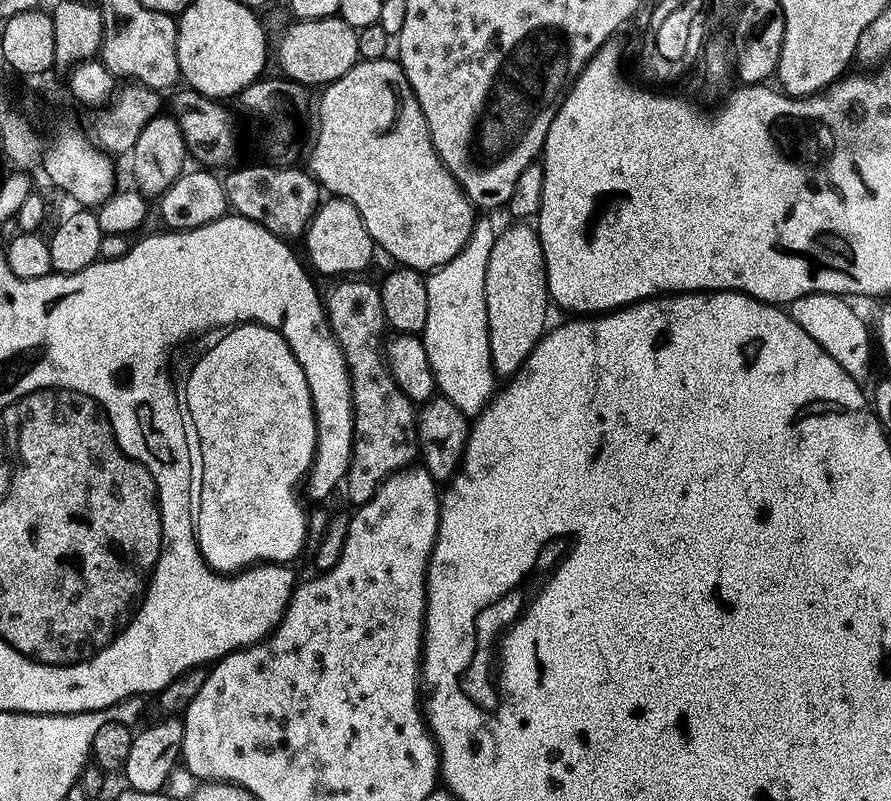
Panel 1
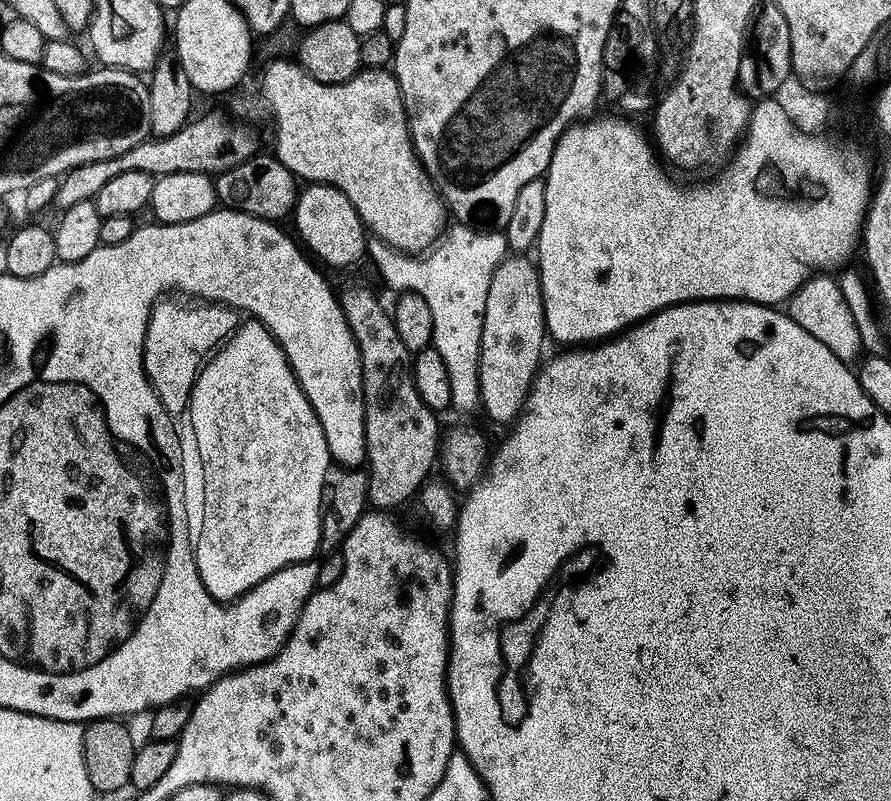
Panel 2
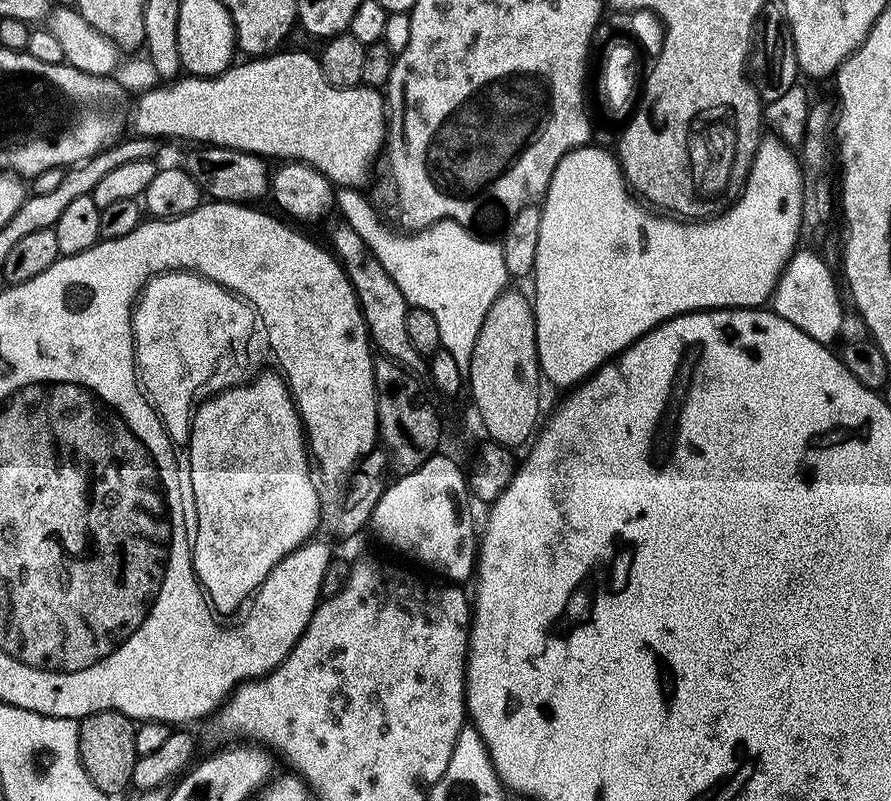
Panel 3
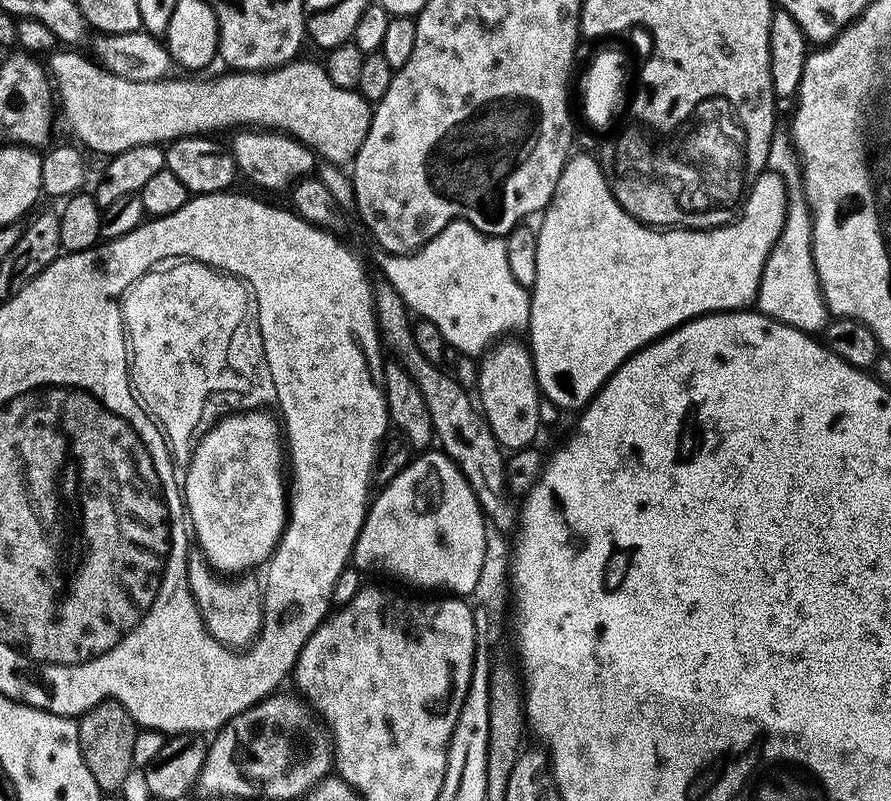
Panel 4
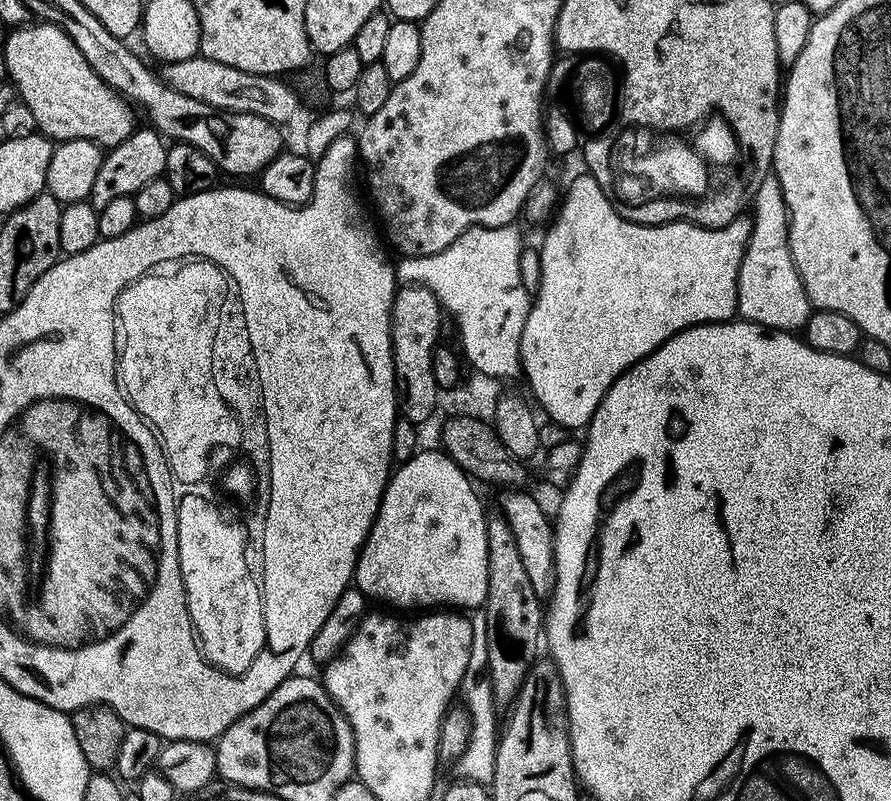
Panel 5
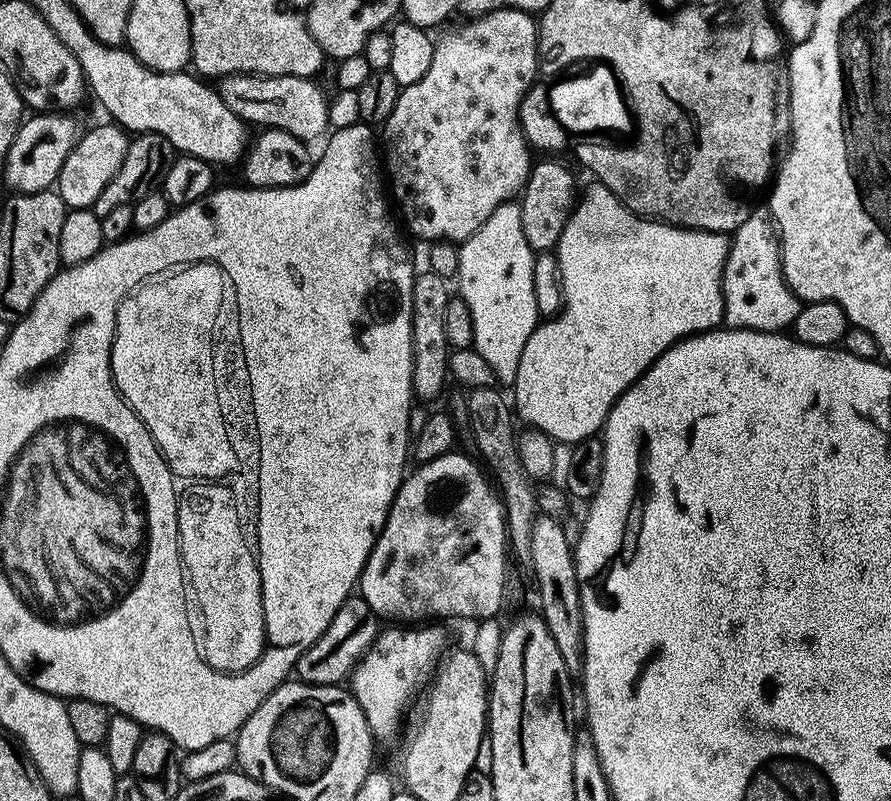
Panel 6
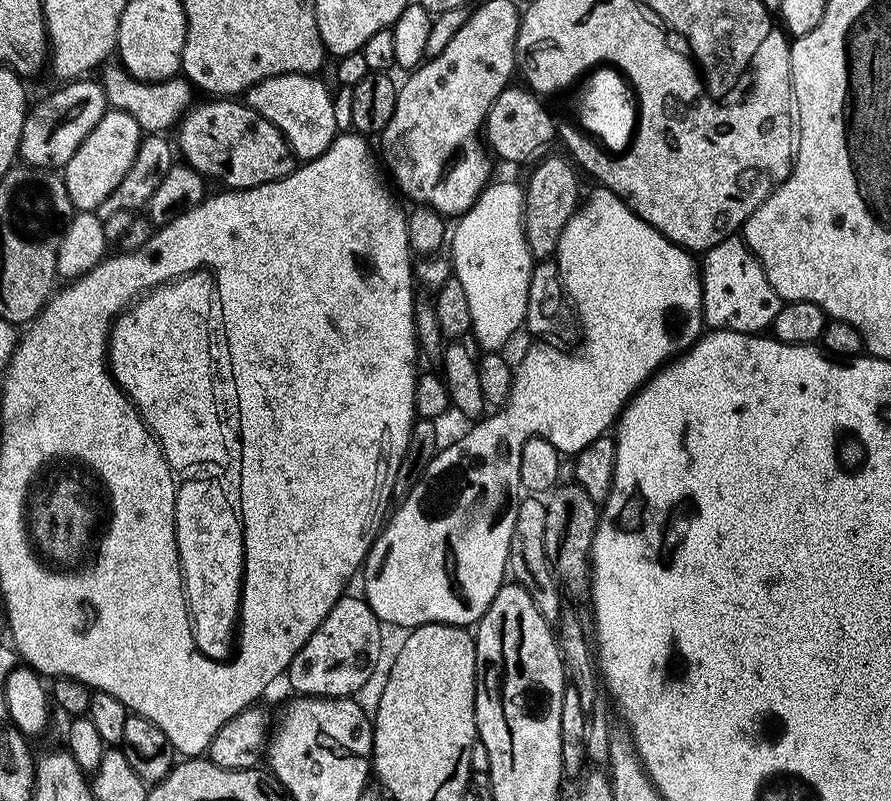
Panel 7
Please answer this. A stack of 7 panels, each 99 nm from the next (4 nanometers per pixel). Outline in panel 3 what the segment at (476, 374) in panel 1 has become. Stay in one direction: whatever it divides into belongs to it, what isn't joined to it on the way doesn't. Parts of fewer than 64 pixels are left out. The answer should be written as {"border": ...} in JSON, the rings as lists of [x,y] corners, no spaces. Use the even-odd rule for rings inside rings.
{"border":[[[340,186],[335,189],[334,208],[337,213],[340,211],[339,219],[348,224],[350,230],[354,230],[358,238],[362,238],[362,242],[366,242],[370,254],[374,254],[374,258],[378,258],[378,262],[382,264],[382,270],[386,270],[386,274],[394,278],[394,286],[402,290],[408,305],[430,310],[438,326],[441,348],[450,350],[454,362],[467,370],[470,366],[470,354],[474,354],[474,342],[478,342],[478,330],[482,330],[482,322],[486,322],[490,306],[494,306],[500,293],[509,287],[510,277],[499,243],[495,239],[488,240],[492,238],[485,238],[473,229],[463,228],[461,224],[450,219],[440,220],[429,228],[421,228],[411,234],[403,234],[398,230],[391,232],[386,225],[380,224],[375,210],[360,191],[359,187]]]}

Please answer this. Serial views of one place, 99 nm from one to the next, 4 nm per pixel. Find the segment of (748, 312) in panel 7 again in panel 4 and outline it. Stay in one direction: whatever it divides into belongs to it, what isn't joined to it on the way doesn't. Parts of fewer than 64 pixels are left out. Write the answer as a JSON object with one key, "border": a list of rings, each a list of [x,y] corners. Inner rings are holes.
{"border":[[[777,130],[767,141],[766,149],[767,171],[784,180],[784,188],[788,192],[788,209],[780,237],[764,263],[754,304],[763,316],[769,316],[786,326],[794,326],[809,334],[820,334],[828,325],[830,313],[820,289],[818,274],[814,270],[812,212],[804,197],[804,175],[800,173],[798,157],[792,147],[792,137],[787,131]]]}

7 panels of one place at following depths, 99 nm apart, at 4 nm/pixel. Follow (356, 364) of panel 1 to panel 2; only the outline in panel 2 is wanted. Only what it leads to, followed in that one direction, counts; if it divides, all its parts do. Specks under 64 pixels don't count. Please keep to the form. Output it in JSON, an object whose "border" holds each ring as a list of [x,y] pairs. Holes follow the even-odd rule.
{"border":[[[348,288],[339,293],[342,314],[354,334],[358,354],[362,362],[364,379],[364,455],[369,478],[368,504],[376,510],[396,510],[403,500],[417,495],[433,475],[432,467],[438,464],[438,449],[442,443],[442,427],[437,413],[422,402],[418,386],[414,382],[412,365],[414,353],[406,350],[402,337],[392,321],[391,311],[380,305],[380,300],[368,288]]]}

